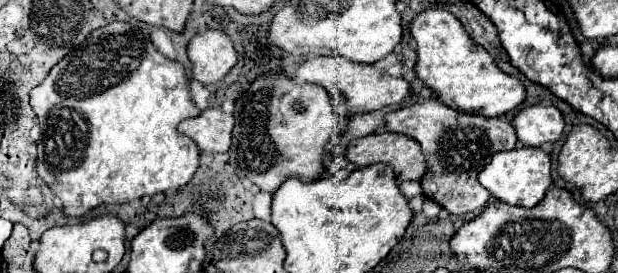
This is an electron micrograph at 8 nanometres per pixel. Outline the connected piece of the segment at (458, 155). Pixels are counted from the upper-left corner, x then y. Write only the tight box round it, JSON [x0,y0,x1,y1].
[383,99,517,215]

